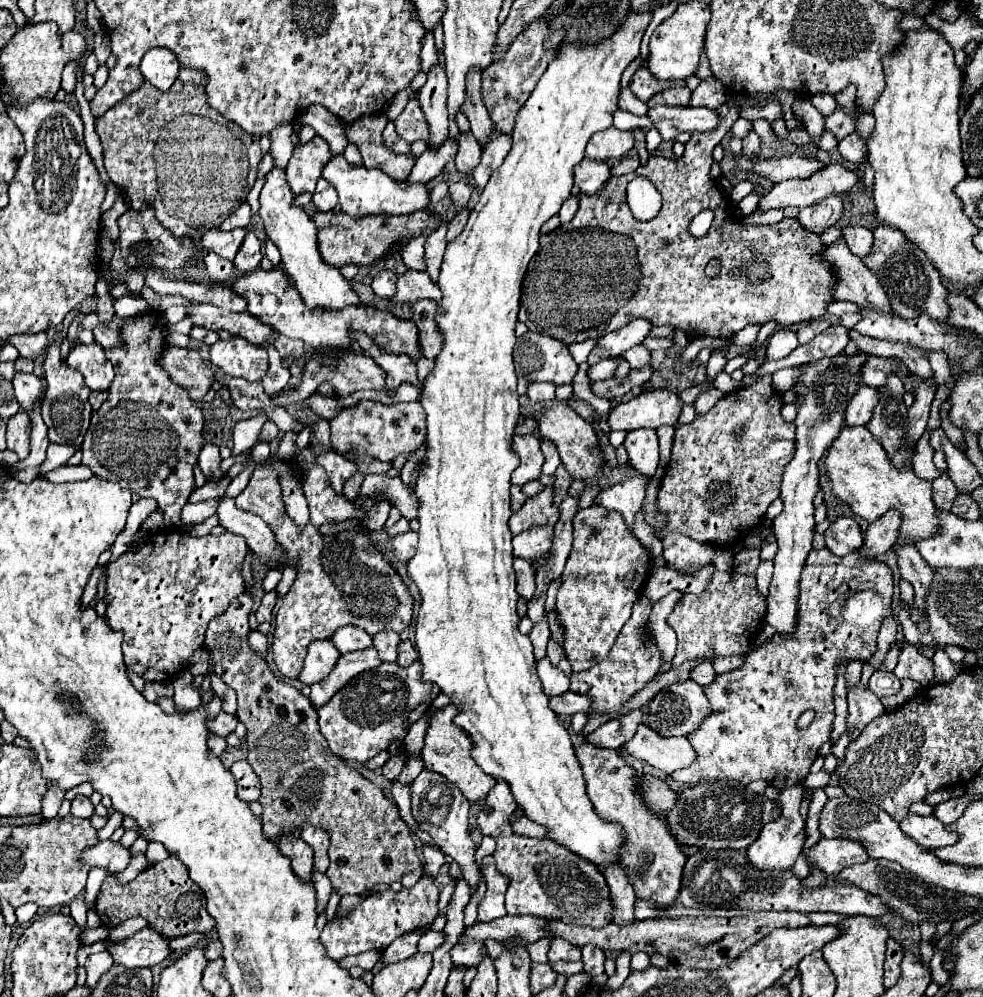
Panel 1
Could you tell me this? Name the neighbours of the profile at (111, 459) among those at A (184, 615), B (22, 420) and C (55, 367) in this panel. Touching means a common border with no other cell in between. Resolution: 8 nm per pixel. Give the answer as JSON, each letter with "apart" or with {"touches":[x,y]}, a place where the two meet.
{"A":{"touches":[173,528]},"B":"apart","C":{"touches":[87,429]}}

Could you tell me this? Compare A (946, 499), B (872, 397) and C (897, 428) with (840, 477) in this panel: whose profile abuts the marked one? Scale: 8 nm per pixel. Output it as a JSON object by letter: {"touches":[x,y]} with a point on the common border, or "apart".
{"A":{"touches":[931,495]},"B":{"touches":[855,425]},"C":{"touches":[884,450]}}

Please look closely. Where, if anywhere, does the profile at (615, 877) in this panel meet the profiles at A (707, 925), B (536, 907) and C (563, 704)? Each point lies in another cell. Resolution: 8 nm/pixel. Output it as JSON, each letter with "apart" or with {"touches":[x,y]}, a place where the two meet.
{"A":{"touches":[622,924]},"B":{"touches":[610,895]},"C":"apart"}

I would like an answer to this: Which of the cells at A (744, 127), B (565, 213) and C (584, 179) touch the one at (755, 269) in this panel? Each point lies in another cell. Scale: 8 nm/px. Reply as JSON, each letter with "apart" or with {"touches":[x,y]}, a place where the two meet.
{"A":{"touches":[732,124]},"B":{"touches":[571,219]},"C":{"touches":[602,188]}}

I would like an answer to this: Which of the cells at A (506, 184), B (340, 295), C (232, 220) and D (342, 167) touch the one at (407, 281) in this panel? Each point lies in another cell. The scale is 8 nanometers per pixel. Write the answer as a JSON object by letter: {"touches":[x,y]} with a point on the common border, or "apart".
{"A":{"touches":[440,291]},"B":"apart","C":"apart","D":"apart"}

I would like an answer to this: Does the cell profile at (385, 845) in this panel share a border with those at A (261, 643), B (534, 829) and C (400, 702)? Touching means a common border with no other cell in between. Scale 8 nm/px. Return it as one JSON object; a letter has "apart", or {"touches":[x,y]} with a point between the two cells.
{"A":{"touches":[251,647]},"B":"apart","C":{"touches":[326,738]}}

